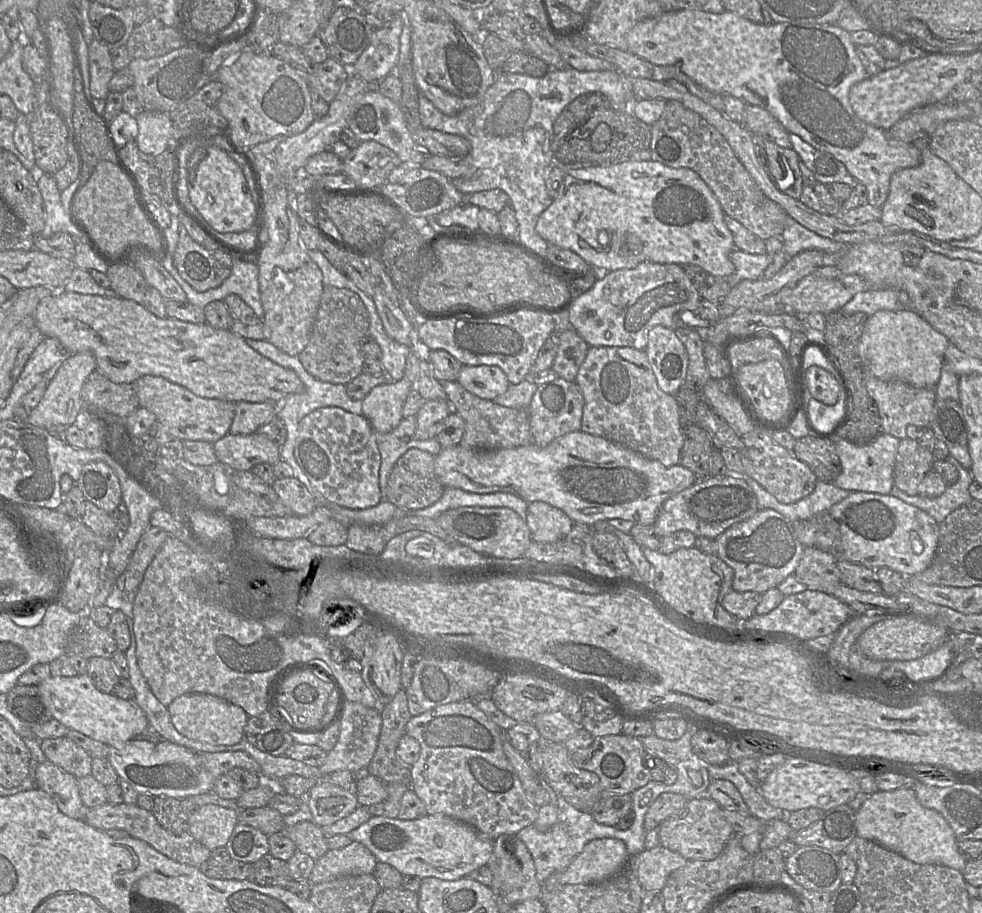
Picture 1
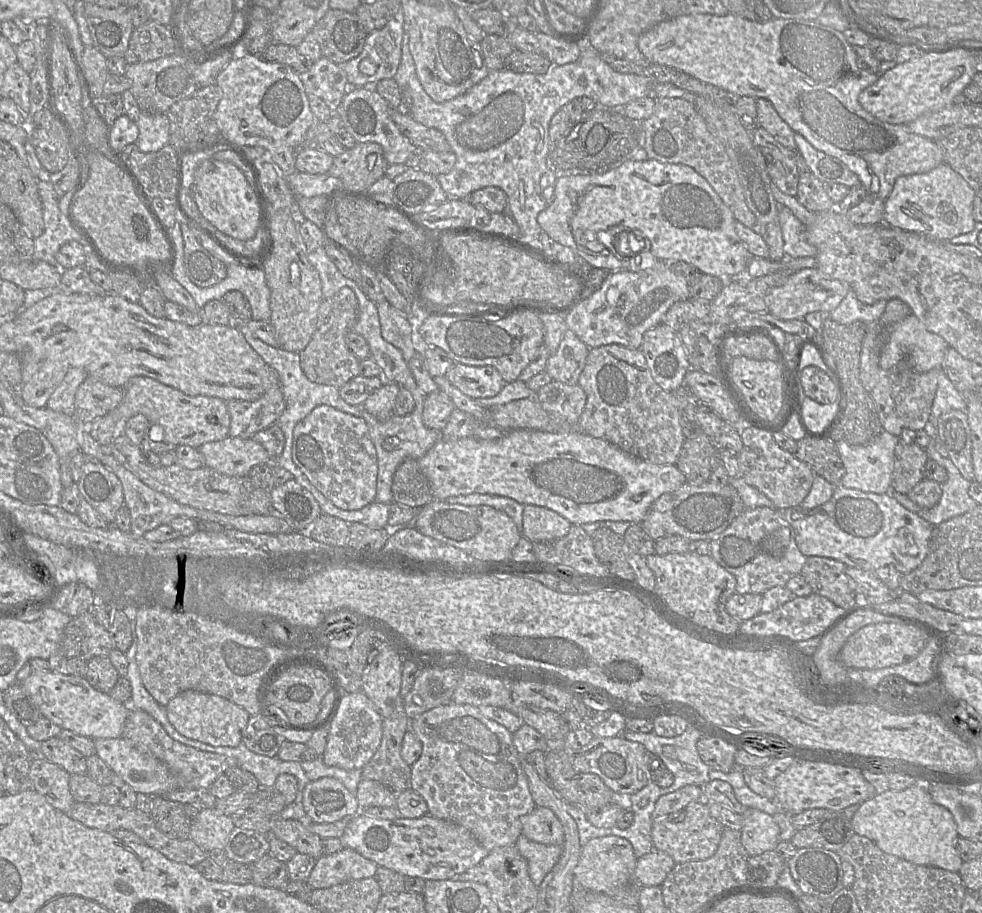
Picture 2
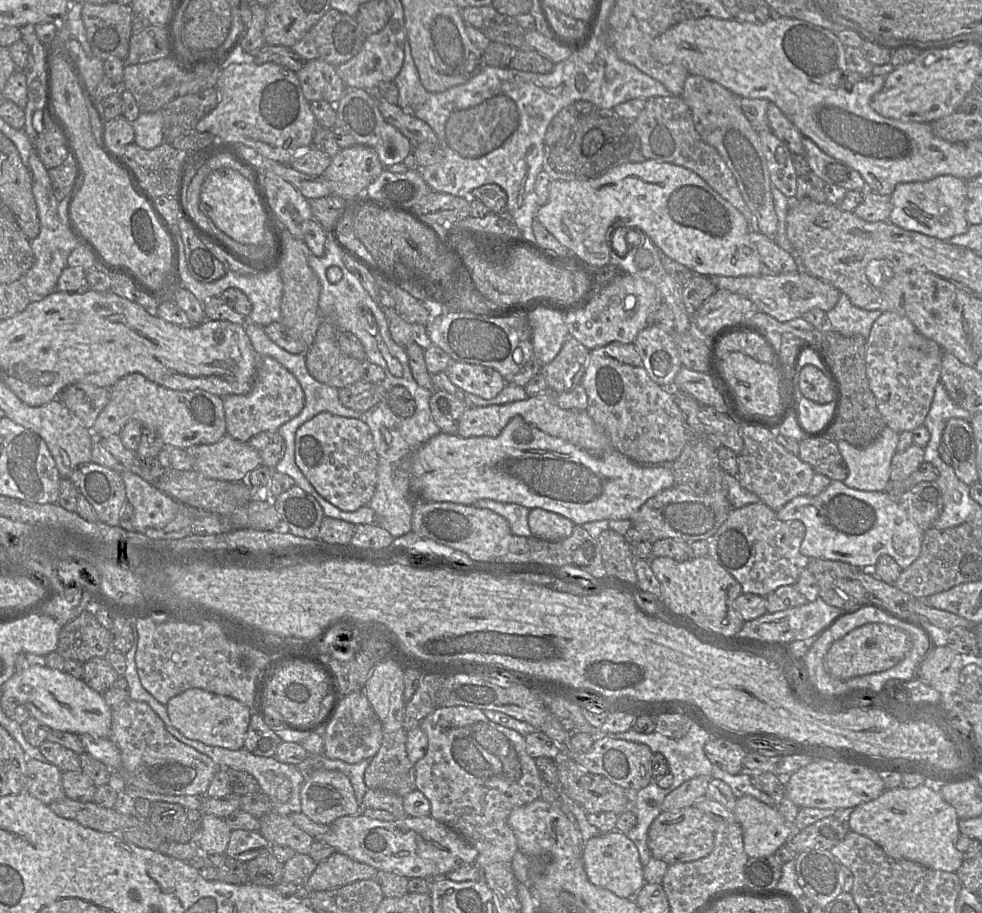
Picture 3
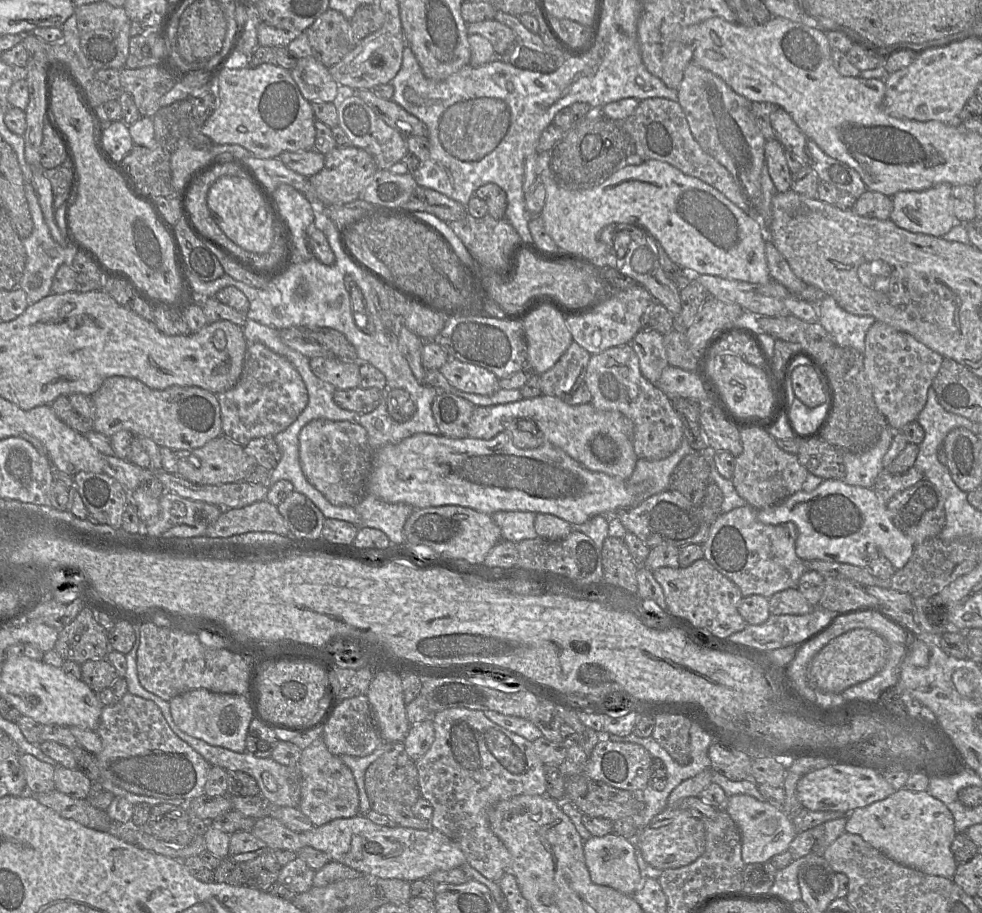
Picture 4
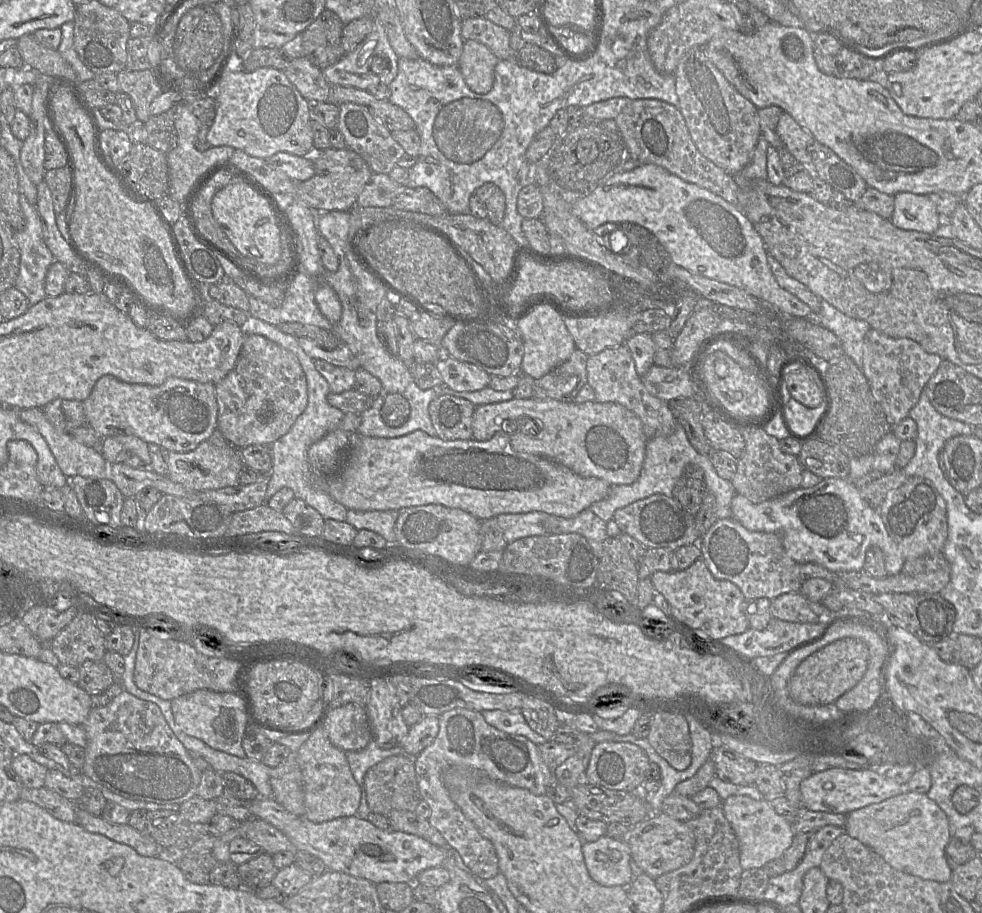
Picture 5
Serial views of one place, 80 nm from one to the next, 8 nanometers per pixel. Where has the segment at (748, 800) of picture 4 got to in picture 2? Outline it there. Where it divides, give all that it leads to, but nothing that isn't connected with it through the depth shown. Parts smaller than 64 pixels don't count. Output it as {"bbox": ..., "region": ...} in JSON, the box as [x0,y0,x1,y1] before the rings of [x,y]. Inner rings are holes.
{"bbox":[741,808,780,856],"region":[[[747,808],[741,829],[742,845],[750,856],[774,850],[780,843],[780,829],[773,816],[754,808]]]}

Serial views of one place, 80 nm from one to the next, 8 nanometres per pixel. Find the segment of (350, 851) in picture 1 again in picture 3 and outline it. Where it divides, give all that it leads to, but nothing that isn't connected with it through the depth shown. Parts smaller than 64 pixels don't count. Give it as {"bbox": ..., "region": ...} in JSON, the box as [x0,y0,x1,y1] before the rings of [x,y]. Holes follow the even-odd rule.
{"bbox":[306,852,377,893],"region":[[[334,852],[327,859],[317,863],[306,887],[309,893],[329,890],[364,879],[374,879],[377,871],[373,866]]]}

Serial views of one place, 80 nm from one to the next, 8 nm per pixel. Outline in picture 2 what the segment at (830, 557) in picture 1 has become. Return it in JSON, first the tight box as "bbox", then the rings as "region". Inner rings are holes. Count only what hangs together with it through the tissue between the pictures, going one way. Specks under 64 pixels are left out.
{"bbox":[800,556,856,611],"region":[[[810,556],[800,572],[812,591],[824,596],[835,605],[850,611],[856,606],[856,593],[846,574],[847,566],[835,559]]]}

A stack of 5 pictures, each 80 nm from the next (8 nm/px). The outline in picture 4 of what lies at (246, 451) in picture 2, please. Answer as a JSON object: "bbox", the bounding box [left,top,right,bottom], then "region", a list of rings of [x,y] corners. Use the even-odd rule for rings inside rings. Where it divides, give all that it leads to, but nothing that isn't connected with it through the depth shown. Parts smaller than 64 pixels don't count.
{"bbox":[176,435,256,485],"region":[[[225,435],[209,441],[203,447],[193,450],[178,450],[176,453],[177,473],[183,478],[201,485],[220,485],[244,481],[249,469],[256,463],[244,447]]]}

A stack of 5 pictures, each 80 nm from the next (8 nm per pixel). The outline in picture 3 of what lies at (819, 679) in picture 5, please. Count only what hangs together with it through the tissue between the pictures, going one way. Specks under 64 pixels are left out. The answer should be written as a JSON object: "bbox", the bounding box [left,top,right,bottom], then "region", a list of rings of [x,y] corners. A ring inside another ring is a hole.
{"bbox":[823,623,910,681],"region":[[[882,623],[865,624],[831,645],[823,660],[824,668],[828,675],[842,681],[883,672],[903,660],[910,646],[910,637],[901,628]]]}

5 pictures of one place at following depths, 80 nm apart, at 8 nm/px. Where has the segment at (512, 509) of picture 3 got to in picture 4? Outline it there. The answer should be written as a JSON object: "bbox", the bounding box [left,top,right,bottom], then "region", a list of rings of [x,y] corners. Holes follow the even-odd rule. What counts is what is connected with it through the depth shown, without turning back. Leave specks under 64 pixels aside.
{"bbox":[491,511,538,543],"region":[[[498,511],[491,516],[501,529],[501,538],[518,543],[538,537],[534,528],[536,514],[530,511]]]}

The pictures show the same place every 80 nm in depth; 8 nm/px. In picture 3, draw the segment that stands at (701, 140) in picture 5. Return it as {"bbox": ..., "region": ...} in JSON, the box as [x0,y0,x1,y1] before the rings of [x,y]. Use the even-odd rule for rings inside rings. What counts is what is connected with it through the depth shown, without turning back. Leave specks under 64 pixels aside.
{"bbox":[680,75,778,239],"region":[[[688,75],[680,97],[691,110],[693,123],[702,140],[714,147],[733,173],[740,193],[758,222],[758,231],[774,239],[778,217],[771,192],[771,179],[763,155],[759,133],[756,132],[740,107],[740,98],[717,82],[699,75]]]}

